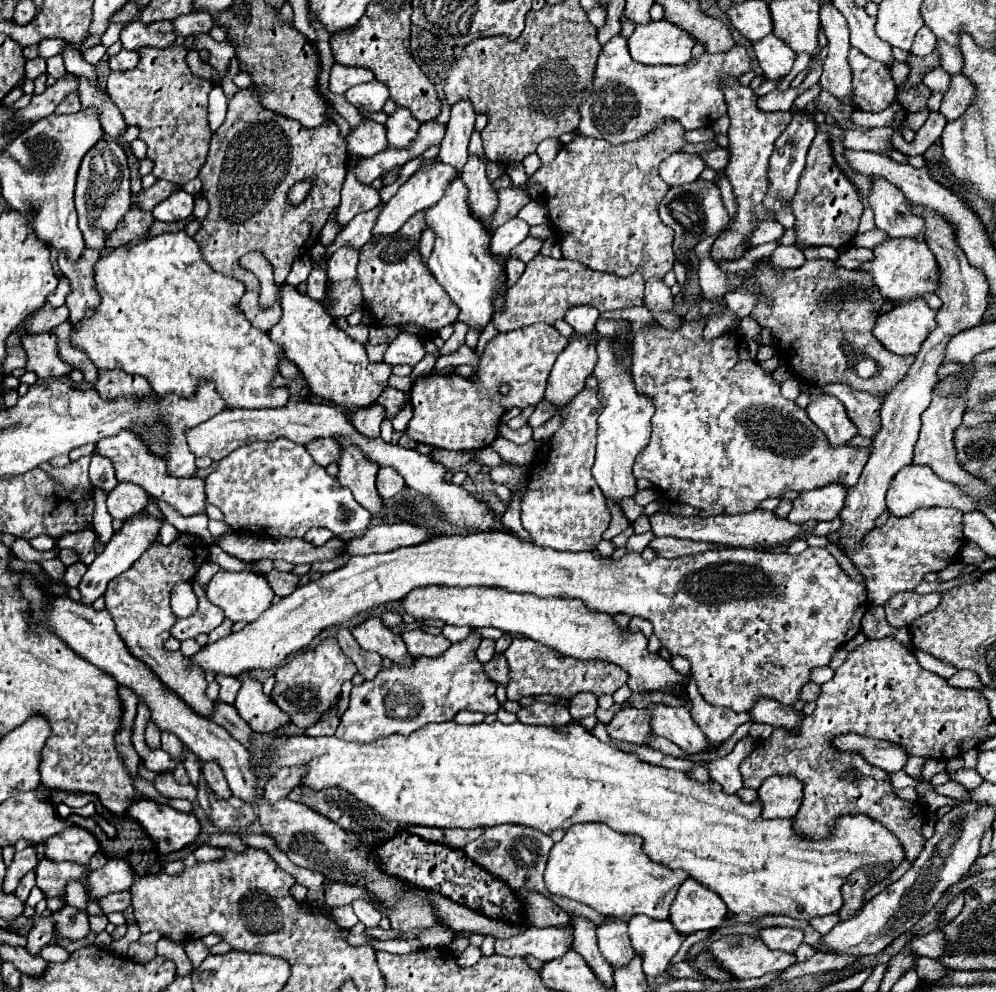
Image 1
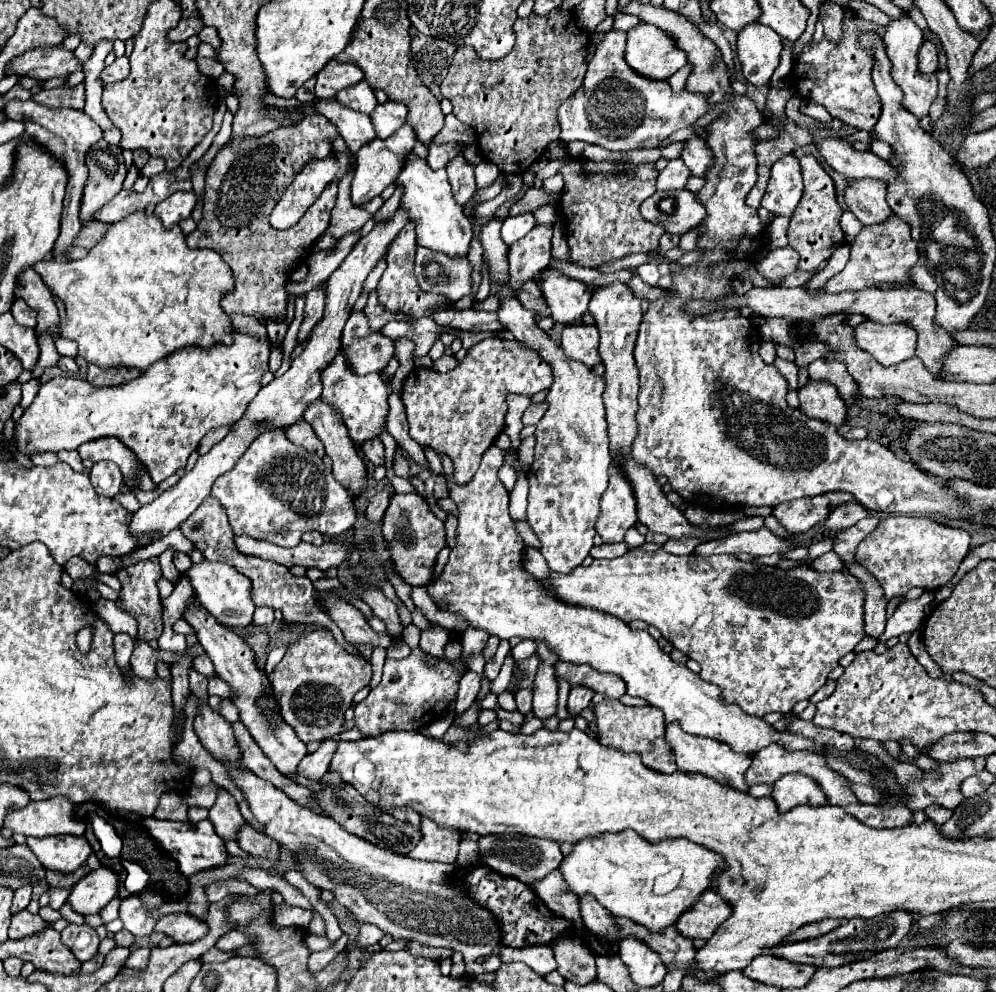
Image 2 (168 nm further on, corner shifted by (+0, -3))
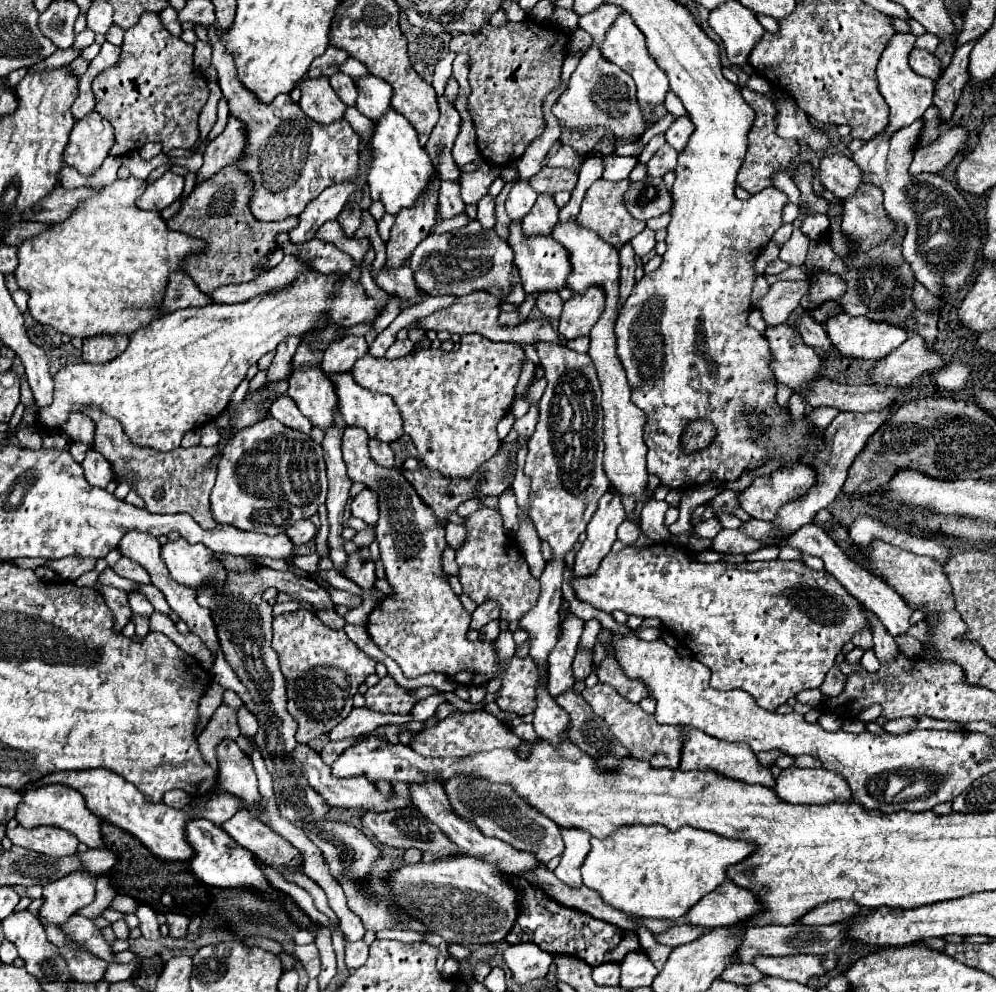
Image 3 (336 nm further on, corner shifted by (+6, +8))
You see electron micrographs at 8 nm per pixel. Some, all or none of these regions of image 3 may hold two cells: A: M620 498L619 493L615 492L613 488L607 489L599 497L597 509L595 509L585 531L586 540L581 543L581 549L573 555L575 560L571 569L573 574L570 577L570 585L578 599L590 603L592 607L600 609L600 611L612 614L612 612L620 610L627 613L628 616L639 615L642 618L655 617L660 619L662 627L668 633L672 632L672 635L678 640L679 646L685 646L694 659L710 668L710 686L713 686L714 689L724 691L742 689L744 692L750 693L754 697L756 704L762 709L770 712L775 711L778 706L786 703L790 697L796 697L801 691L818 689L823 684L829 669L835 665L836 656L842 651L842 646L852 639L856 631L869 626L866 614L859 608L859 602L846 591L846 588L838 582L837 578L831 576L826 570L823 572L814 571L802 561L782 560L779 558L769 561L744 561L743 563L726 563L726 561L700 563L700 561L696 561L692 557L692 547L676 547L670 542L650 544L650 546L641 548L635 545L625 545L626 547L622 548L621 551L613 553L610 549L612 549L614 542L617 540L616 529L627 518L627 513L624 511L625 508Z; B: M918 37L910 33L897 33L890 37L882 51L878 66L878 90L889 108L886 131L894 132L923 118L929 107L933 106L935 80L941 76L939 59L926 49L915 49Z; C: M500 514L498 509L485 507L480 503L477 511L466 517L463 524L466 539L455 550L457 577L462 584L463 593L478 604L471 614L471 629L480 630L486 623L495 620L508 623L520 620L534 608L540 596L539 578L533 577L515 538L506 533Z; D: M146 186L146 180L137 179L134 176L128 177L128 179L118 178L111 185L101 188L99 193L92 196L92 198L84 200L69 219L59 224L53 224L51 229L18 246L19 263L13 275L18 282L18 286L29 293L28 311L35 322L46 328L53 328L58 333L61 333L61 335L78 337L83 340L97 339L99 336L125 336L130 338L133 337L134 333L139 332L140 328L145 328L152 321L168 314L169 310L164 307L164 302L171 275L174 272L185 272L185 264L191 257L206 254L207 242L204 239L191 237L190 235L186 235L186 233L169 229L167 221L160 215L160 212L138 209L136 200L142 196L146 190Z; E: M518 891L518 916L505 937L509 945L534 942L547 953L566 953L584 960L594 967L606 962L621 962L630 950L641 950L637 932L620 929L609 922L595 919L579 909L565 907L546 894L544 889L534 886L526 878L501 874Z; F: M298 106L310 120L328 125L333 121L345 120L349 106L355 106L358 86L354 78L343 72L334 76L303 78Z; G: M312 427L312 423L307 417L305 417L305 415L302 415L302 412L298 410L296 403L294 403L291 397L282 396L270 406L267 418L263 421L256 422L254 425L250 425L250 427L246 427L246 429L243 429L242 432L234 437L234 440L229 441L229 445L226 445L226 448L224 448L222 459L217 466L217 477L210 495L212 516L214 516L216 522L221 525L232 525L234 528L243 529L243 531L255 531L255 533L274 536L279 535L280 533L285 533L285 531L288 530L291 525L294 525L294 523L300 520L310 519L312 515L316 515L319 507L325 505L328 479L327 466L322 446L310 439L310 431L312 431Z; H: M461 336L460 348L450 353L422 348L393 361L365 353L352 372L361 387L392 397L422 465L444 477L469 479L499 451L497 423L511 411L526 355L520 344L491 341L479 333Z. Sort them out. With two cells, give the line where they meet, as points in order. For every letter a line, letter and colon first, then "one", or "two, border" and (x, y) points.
A: two, border (610, 550), (590, 574), (573, 574)
B: two, border (914, 49), (908, 55), (909, 66), (915, 72), (934, 80)
C: two, border (478, 605), (486, 599), (492, 600), (498, 607), (499, 619)
D: one
E: one
F: two, border (329, 78), (328, 81), (331, 88), (348, 106)
G: two, border (268, 416), (271, 415), (287, 426), (309, 436)
H: one

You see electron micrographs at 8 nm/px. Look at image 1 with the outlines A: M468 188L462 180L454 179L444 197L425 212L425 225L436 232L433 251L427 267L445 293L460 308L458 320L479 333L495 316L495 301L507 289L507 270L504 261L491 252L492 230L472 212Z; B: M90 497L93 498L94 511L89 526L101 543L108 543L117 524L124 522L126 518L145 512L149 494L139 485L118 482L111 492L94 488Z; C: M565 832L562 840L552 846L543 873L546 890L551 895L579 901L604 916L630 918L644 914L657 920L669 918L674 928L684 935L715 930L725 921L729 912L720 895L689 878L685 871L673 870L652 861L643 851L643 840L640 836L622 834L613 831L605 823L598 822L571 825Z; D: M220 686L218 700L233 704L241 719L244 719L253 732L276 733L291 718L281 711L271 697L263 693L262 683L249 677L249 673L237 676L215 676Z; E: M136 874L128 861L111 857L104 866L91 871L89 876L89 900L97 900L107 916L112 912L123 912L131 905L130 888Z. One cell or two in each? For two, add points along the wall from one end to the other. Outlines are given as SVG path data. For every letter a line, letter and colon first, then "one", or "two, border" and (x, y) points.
A: one
B: two, border (107, 492), (105, 500), (106, 509), (116, 524)
C: two, border (688, 878), (677, 888), (673, 901), (668, 908), (669, 917)
D: two, border (236, 677), (241, 684), (233, 704)
E: two, border (129, 890), (110, 892), (97, 900)

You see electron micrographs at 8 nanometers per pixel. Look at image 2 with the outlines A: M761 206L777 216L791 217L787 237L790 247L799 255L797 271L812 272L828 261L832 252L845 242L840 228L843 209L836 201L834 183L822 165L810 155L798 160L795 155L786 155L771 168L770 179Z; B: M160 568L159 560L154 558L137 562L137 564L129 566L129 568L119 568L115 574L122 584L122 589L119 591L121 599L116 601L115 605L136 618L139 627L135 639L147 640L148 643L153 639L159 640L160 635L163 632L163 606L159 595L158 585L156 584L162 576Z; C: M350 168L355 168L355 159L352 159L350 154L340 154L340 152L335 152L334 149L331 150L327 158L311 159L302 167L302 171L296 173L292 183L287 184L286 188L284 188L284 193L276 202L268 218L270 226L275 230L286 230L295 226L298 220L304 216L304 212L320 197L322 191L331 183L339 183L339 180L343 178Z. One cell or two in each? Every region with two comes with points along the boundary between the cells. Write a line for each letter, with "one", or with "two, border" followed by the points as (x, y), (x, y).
A: two, border (799, 160), (802, 178), (801, 197), (791, 217)
B: one
C: one

